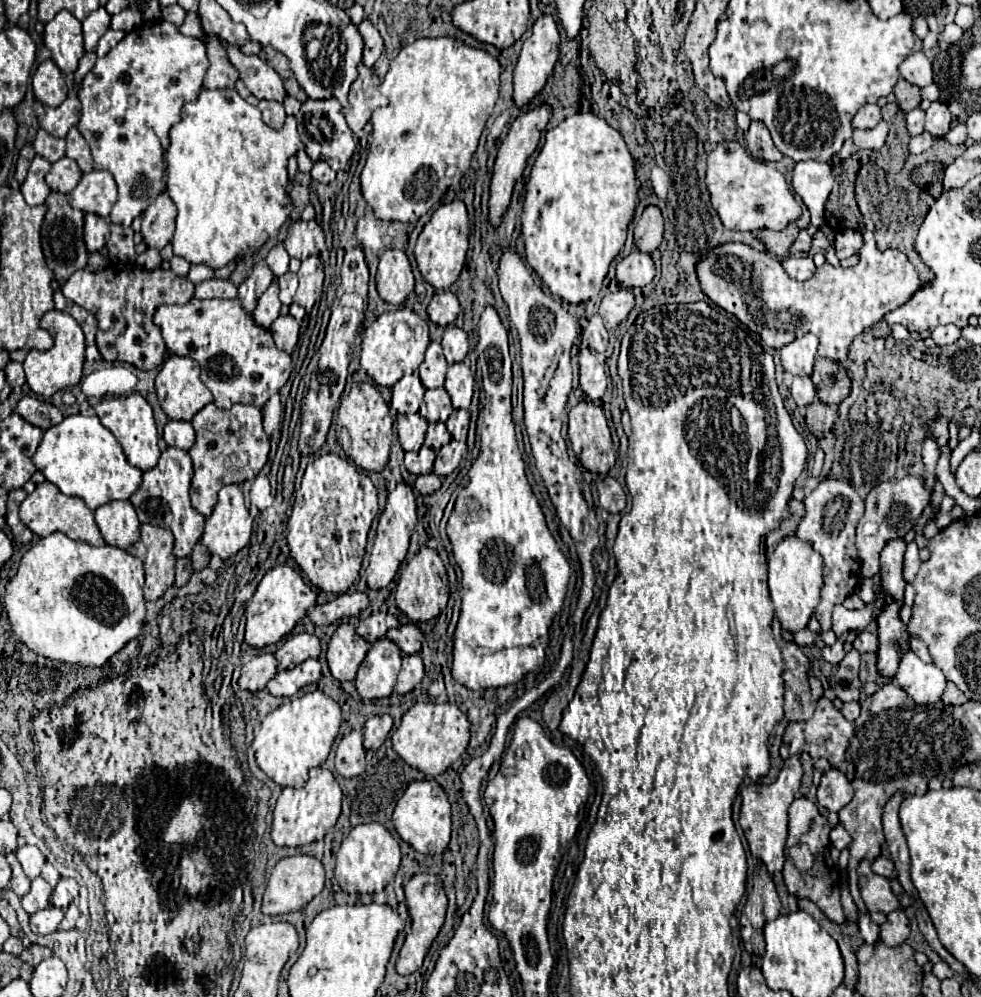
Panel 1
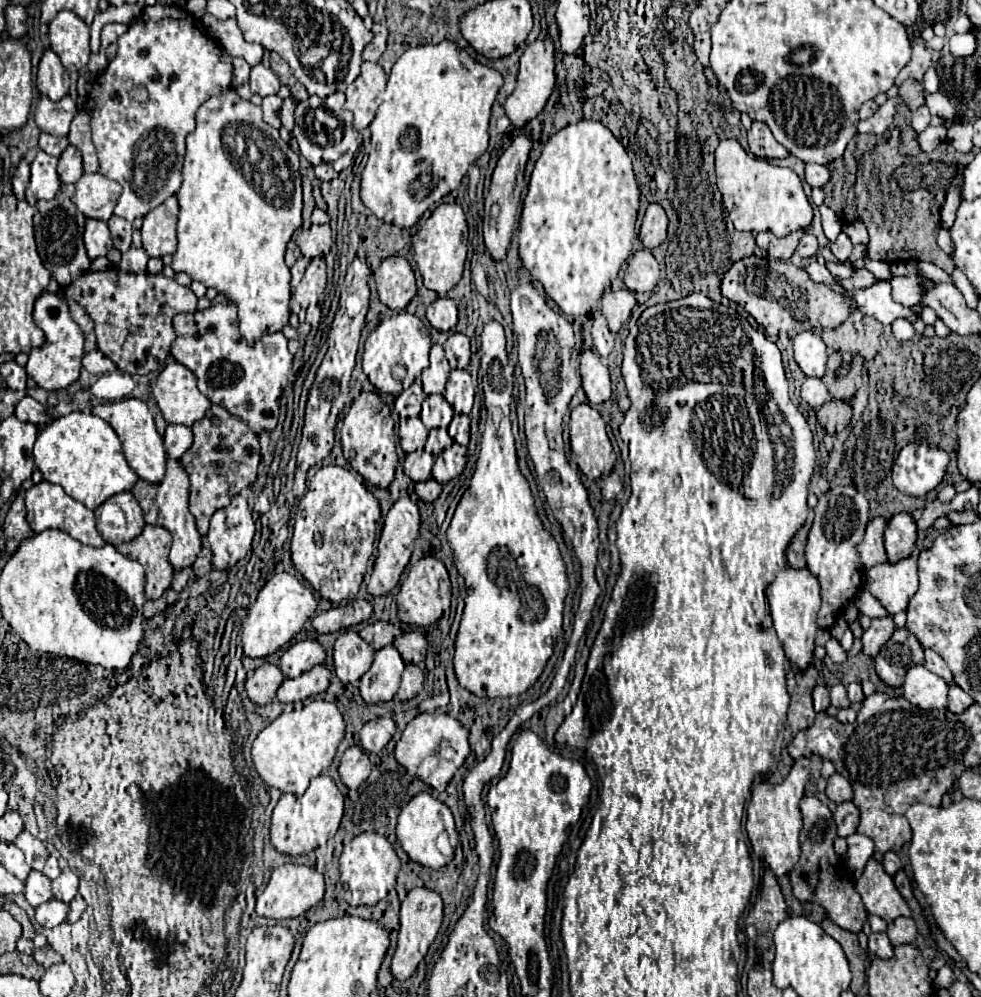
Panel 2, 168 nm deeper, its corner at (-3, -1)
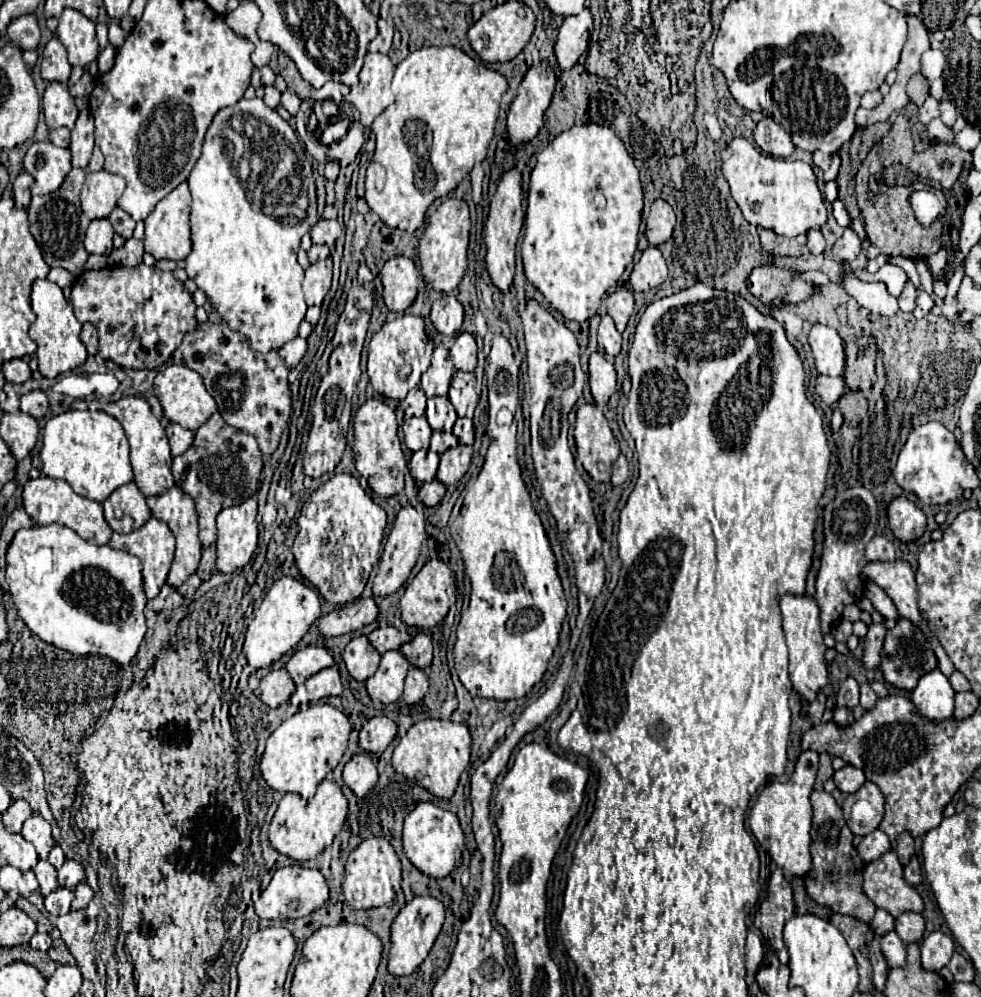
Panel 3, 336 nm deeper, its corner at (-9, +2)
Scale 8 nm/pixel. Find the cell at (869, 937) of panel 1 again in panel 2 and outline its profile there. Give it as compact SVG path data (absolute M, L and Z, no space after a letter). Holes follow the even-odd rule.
M873 932L869 936L869 952L877 958L891 958L893 956L893 944L885 932L879 932L879 934Z

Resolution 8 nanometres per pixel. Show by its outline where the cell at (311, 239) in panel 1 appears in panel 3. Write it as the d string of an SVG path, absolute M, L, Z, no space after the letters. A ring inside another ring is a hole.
M319 219L317 221L317 225L311 229L311 239L313 239L313 243L315 245L329 245L329 247L333 247L335 245L335 241L337 241L337 237L343 233L343 229L341 229L341 225L337 223L337 221L327 221L327 219Z

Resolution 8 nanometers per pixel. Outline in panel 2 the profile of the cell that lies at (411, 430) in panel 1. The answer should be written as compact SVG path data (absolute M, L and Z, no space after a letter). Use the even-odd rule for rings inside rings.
M401 418L399 420L399 438L401 438L401 448L409 454L415 450L423 450L425 440L427 440L427 428L423 426L421 418Z

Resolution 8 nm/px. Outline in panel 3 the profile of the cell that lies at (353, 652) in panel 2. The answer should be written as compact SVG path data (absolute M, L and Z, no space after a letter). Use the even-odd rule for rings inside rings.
M365 635L353 637L343 651L343 661L347 665L347 671L357 681L367 681L377 671L379 659L381 659L379 651L369 643Z

